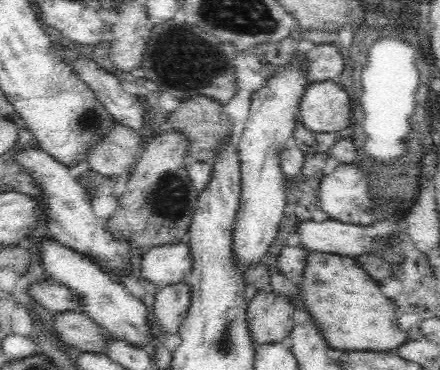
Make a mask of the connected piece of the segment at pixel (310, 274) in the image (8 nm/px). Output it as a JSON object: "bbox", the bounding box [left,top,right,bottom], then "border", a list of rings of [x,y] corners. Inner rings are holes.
{"bbox":[298,252,406,353],"border":[[[308,252],[306,255],[306,267],[304,267],[304,273],[302,273],[302,281],[298,283],[298,299],[301,303],[301,307],[308,310],[310,316],[315,321],[317,329],[319,329],[320,334],[324,338],[324,342],[334,350],[340,350],[343,353],[350,351],[374,351],[374,352],[393,352],[396,351],[400,345],[403,345],[406,341],[405,333],[401,331],[401,326],[394,313],[394,304],[390,299],[380,292],[380,287],[378,286],[378,280],[386,279],[386,277],[392,278],[392,270],[390,270],[390,264],[384,262],[380,256],[376,253],[362,253],[362,255],[354,256],[341,256],[327,253],[318,252]]]}

